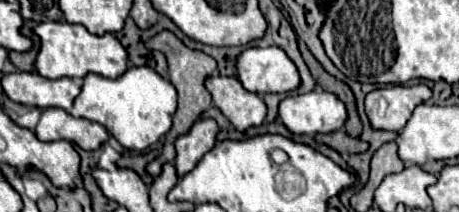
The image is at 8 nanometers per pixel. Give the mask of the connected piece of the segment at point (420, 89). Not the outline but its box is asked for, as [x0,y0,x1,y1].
[365,84,431,130]

